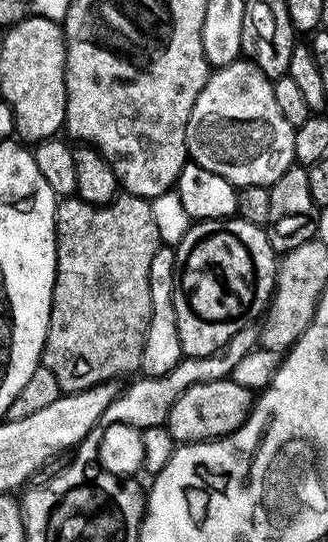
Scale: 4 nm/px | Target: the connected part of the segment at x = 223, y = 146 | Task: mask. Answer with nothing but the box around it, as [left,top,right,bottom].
[185,59,296,187]

